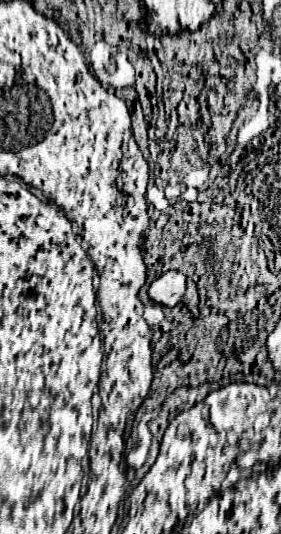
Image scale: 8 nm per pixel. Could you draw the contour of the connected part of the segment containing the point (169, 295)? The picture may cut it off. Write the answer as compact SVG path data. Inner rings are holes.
M177 270L163 272L157 280L151 282L147 294L155 304L173 308L185 294L185 276Z

